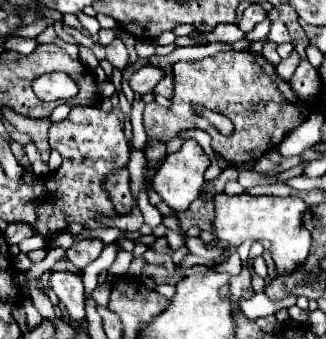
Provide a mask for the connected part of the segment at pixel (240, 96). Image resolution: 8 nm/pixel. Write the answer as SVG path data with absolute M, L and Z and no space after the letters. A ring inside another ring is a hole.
M219 52L211 58L205 60L197 60L197 62L177 62L173 64L173 74L175 74L175 98L173 98L173 106L171 110L165 110L157 104L149 104L145 106L143 118L145 118L145 132L149 138L161 138L163 142L171 140L177 136L177 132L187 130L187 128L201 128L205 130L211 138L213 138L213 150L223 156L227 162L231 164L243 164L243 162L255 162L259 160L265 152L269 152L273 146L281 144L281 140L285 138L285 134L293 128L297 128L309 114L309 110L303 110L303 102L297 98L297 94L291 90L289 82L281 80L275 72L275 68L261 56L261 54L251 54L251 52ZM193 104L197 106L205 106L209 110L215 110L223 116L227 116L233 124L235 124L235 132L233 136L221 136L211 124L207 124L207 120L199 118L193 112Z

